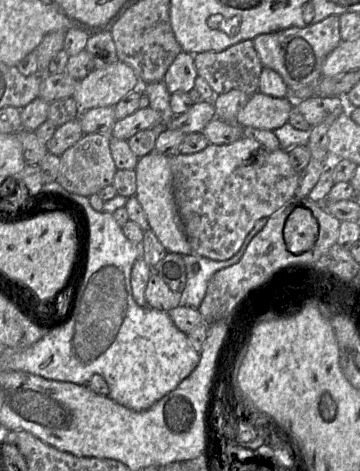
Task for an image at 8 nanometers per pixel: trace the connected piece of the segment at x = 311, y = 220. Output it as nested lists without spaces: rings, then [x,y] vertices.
[[[297,208],[287,218],[284,226],[284,240],[293,254],[311,250],[319,235],[317,219],[308,209]]]

